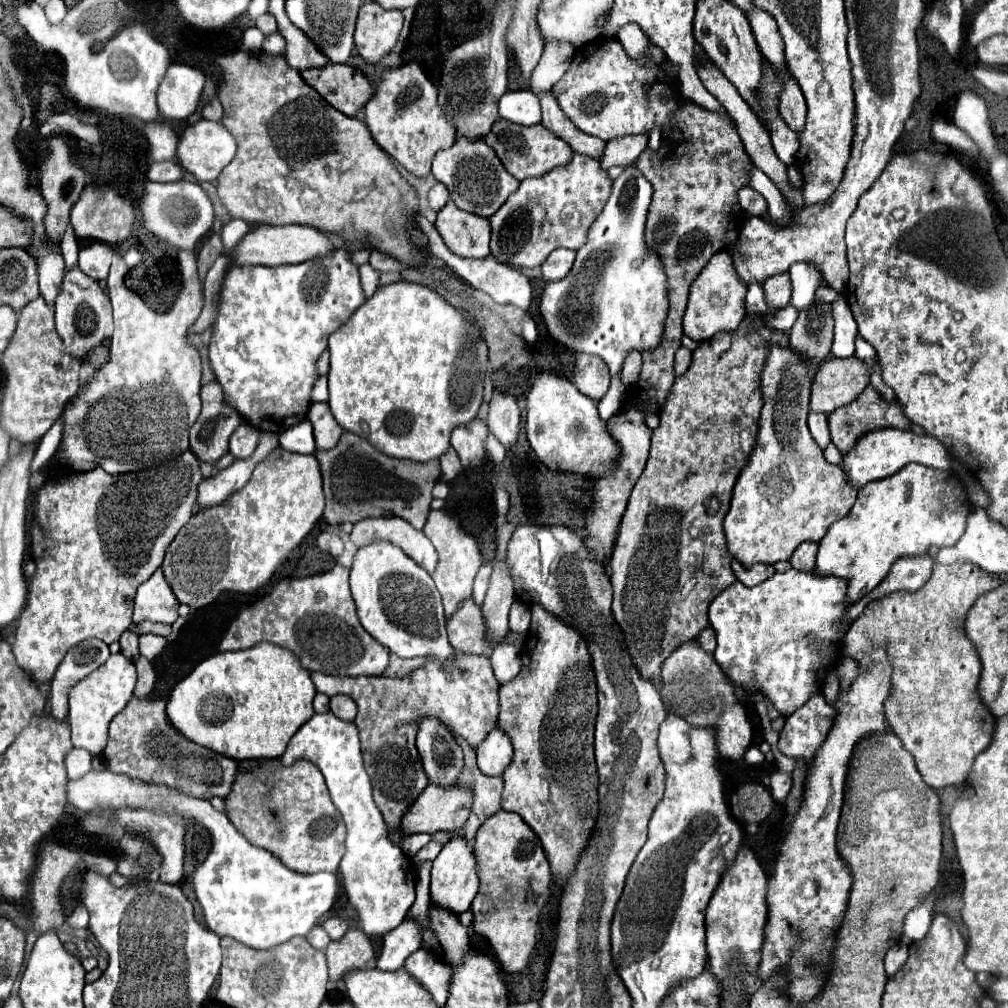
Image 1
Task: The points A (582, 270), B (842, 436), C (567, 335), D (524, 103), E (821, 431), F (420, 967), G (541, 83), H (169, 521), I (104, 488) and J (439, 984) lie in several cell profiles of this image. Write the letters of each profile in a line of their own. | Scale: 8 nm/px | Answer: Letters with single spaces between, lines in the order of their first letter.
A C
B
D
E
F J
G
H I

